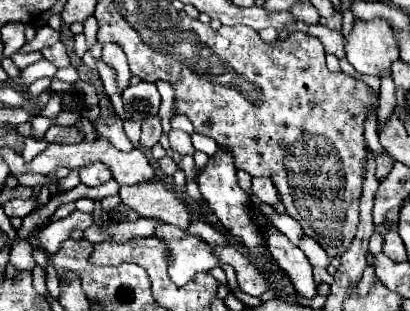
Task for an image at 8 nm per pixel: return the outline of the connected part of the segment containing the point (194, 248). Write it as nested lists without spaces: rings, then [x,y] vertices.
[[[158,224],[154,236],[168,246],[168,274],[178,286],[184,286],[196,272],[206,272],[212,266],[220,266],[220,260],[212,256],[212,248],[198,236],[190,236],[172,224]]]

